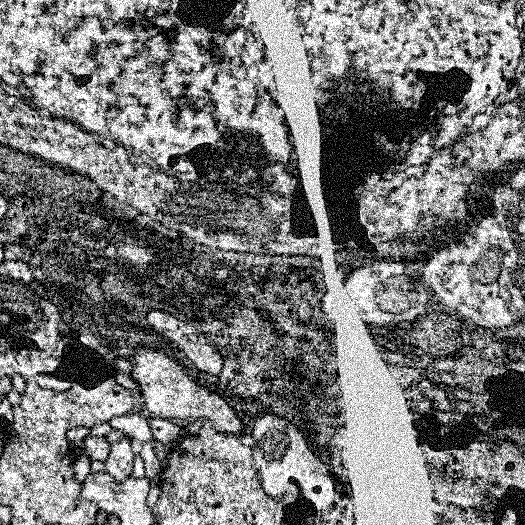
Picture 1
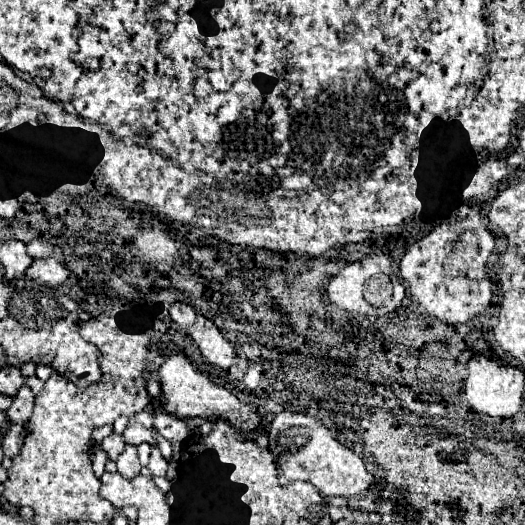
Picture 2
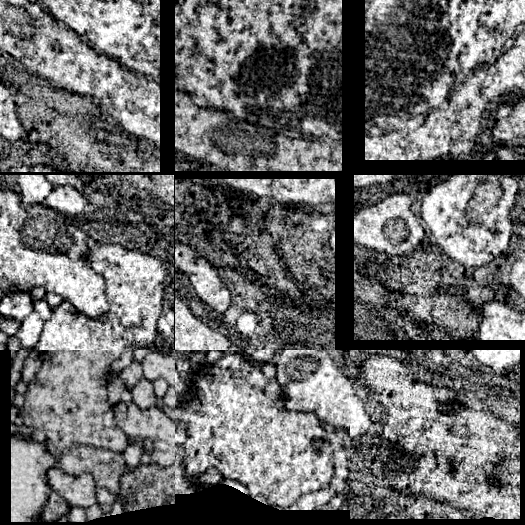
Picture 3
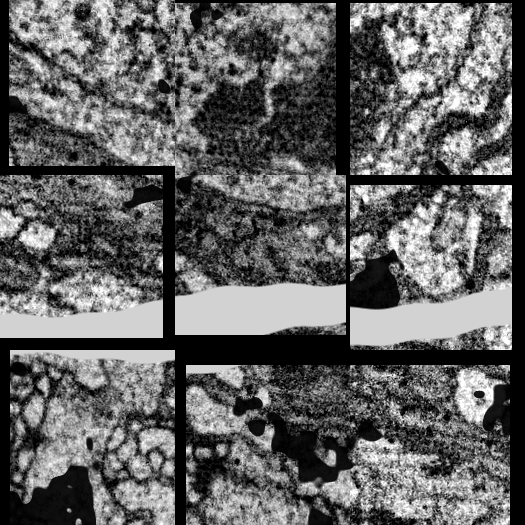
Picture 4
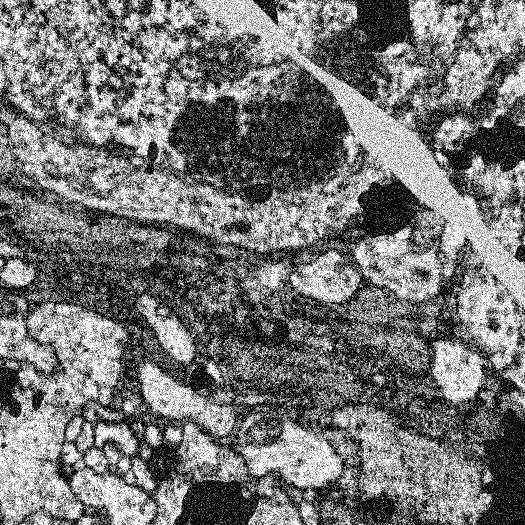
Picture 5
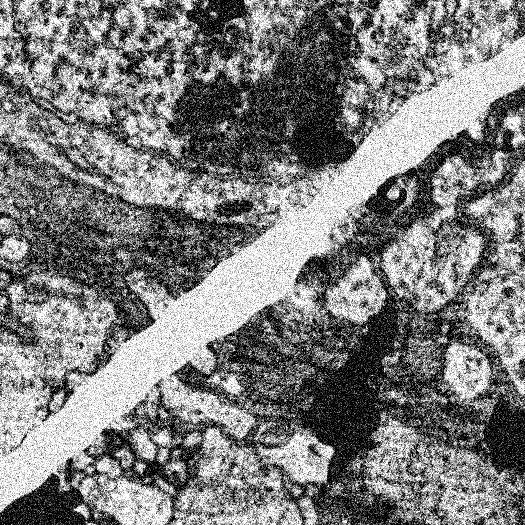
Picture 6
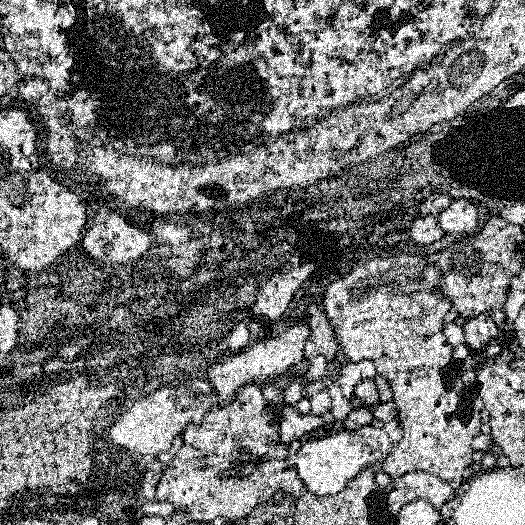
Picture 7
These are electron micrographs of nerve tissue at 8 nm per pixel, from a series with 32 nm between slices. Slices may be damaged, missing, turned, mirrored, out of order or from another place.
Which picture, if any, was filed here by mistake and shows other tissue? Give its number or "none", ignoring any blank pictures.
none

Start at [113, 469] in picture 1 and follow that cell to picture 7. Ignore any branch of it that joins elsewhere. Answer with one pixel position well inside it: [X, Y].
[359, 417]

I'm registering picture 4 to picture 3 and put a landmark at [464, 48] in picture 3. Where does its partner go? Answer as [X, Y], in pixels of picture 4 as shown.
[405, 83]

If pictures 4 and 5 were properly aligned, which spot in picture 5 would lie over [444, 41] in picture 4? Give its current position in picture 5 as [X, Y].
[437, 32]

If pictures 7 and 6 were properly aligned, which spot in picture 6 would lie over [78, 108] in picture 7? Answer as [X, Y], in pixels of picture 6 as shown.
[354, 111]

